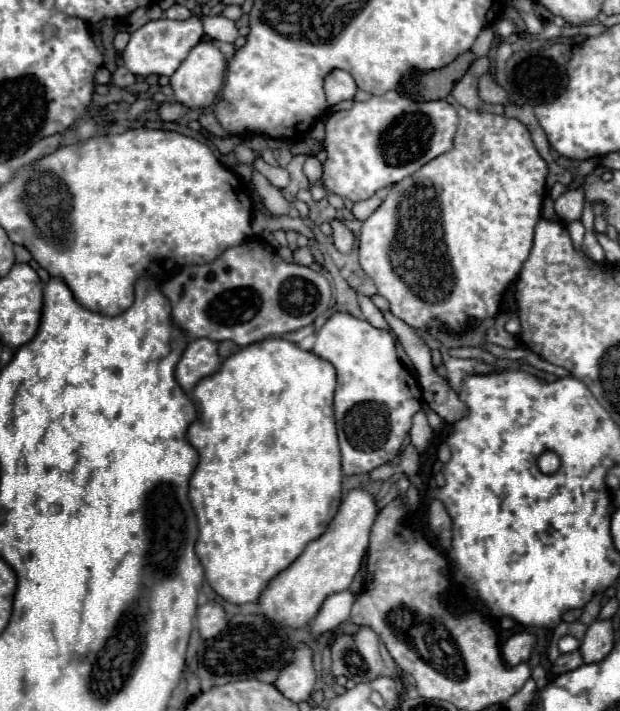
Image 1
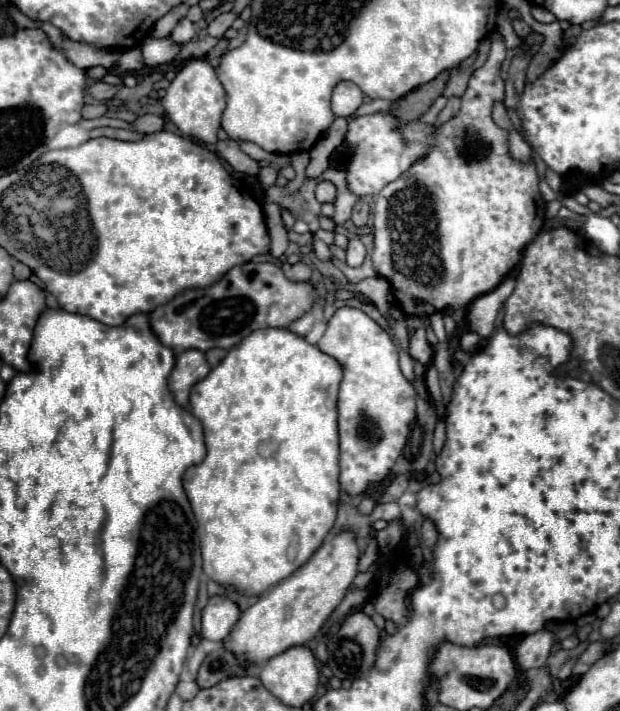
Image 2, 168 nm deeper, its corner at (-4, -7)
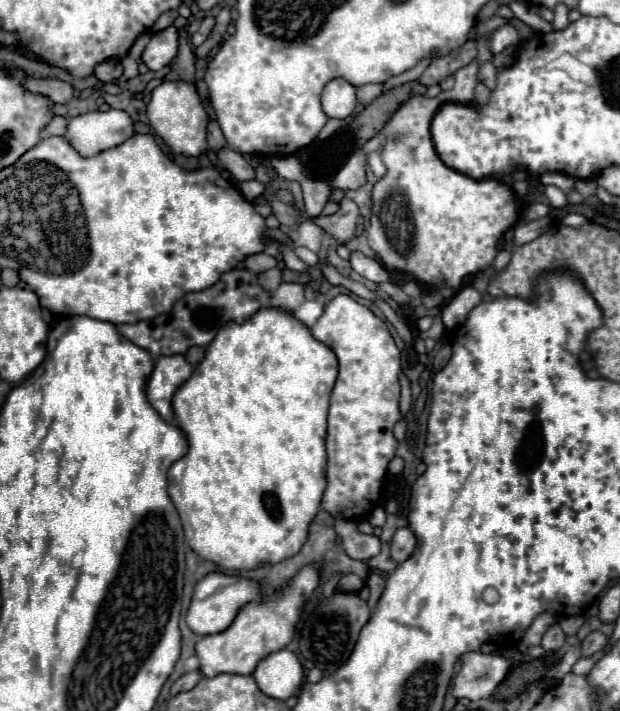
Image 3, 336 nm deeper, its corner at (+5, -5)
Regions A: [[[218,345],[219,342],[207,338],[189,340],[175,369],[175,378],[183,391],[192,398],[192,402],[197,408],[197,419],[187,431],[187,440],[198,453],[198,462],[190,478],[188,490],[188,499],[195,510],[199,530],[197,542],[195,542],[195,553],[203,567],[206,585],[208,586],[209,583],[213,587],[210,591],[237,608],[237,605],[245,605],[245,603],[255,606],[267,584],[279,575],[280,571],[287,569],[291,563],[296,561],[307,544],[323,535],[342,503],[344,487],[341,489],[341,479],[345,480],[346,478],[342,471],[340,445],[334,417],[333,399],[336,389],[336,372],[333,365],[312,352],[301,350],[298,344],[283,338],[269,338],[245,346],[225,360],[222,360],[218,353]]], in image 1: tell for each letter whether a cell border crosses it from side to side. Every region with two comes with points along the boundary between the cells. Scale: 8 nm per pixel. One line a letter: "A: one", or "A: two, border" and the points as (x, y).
A: two, border (222, 360), (217, 370), (202, 378), (195, 385), (191, 396)

